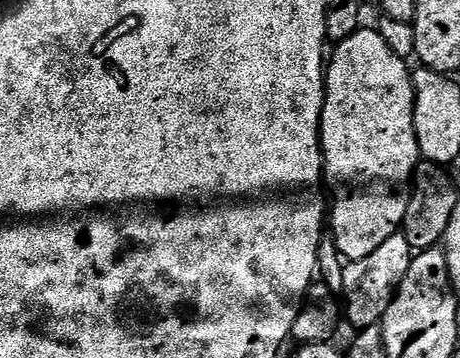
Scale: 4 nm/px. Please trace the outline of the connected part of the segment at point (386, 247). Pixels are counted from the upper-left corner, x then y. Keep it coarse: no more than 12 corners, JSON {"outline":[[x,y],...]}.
{"outline":[[400,232],[344,265],[346,325],[382,323],[409,272]]}

